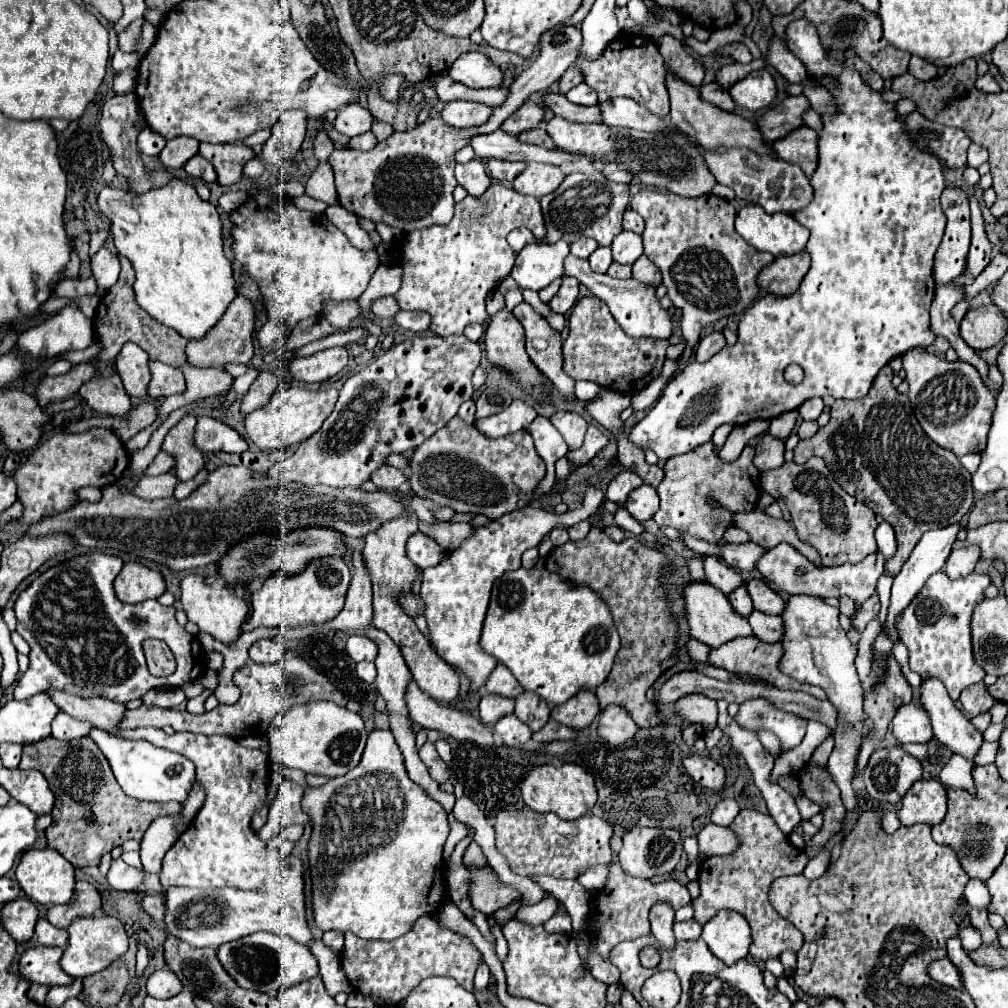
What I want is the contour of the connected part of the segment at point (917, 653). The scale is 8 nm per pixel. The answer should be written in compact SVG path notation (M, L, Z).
M937 571L929 577L915 601L911 601L911 605L903 611L903 621L899 621L901 643L909 649L909 669L919 673L923 679L939 679L953 701L959 699L965 687L975 685L985 677L983 667L977 665L973 657L971 617L975 605L985 599L985 589L989 585L991 577L985 573L971 573L953 581L943 571Z

